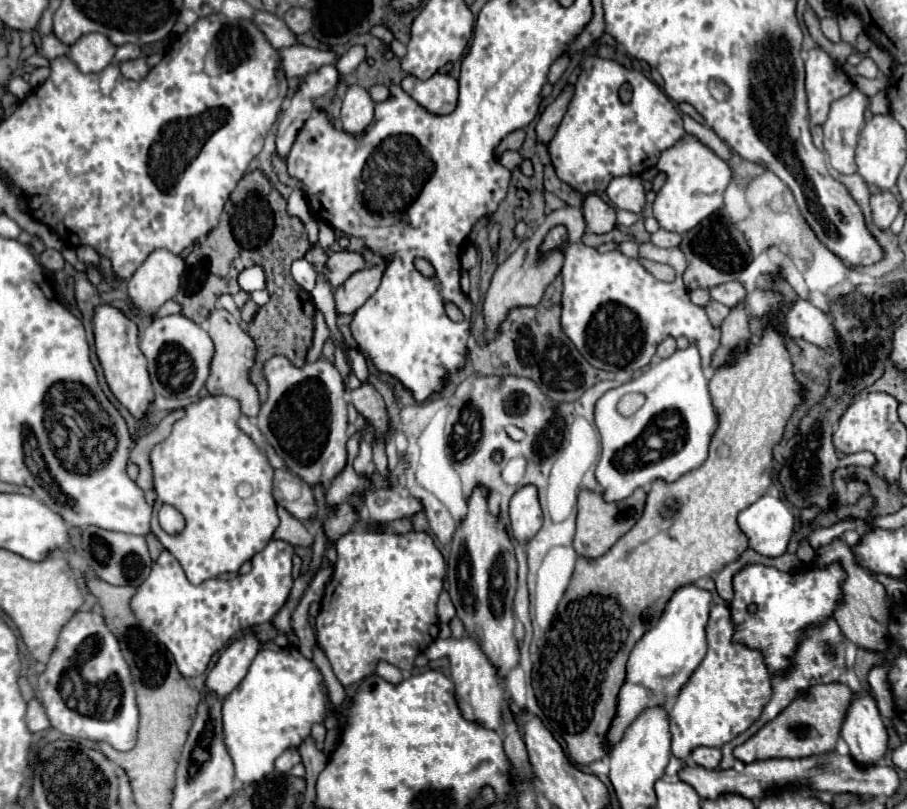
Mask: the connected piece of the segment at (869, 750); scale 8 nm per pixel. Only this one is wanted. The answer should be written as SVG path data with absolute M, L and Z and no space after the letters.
M855 691L841 725L841 737L857 763L877 763L887 753L887 729L877 709L875 697L867 691Z

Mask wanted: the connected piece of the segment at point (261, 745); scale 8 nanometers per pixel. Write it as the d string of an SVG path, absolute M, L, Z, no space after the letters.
M297 647L281 651L261 649L253 659L241 685L223 701L223 741L235 765L235 779L241 783L255 783L275 769L275 759L289 747L299 747L309 737L313 723L323 723L327 713L327 693L323 689L321 671L313 661L307 661Z

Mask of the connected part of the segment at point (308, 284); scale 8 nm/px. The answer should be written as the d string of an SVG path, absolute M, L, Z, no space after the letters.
M305 257L293 261L293 265L291 265L291 275L293 275L293 279L295 279L305 291L311 291L311 289L315 287L317 273L315 273L313 265L311 265Z

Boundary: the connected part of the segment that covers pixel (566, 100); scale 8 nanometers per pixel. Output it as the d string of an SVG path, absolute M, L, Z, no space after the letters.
M567 85L559 93L559 97L541 113L539 123L537 123L537 137L539 137L539 141L549 143L553 139L553 135L555 135L555 131L557 131L557 127L559 127L563 115L565 115L565 111L567 111L567 107L571 103L573 91L575 91L575 87L573 85Z

